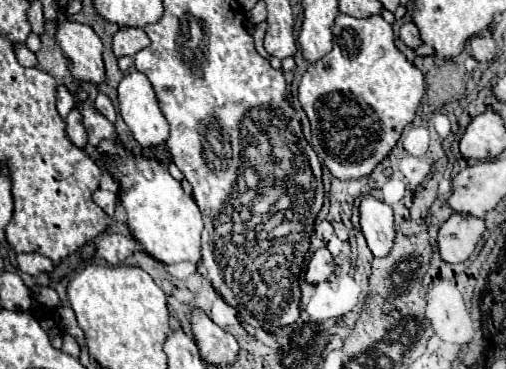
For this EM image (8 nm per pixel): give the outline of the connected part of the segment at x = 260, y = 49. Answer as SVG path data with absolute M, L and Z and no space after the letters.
M262 22L259 26L257 24L252 34L255 43L255 49L257 49L257 53L259 53L261 57L267 57L267 51L265 51L265 48L263 46L266 27L266 22Z

